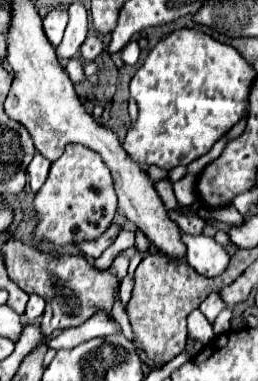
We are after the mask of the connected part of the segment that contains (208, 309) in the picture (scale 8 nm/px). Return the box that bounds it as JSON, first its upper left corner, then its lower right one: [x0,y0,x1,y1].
[199,294,227,322]

